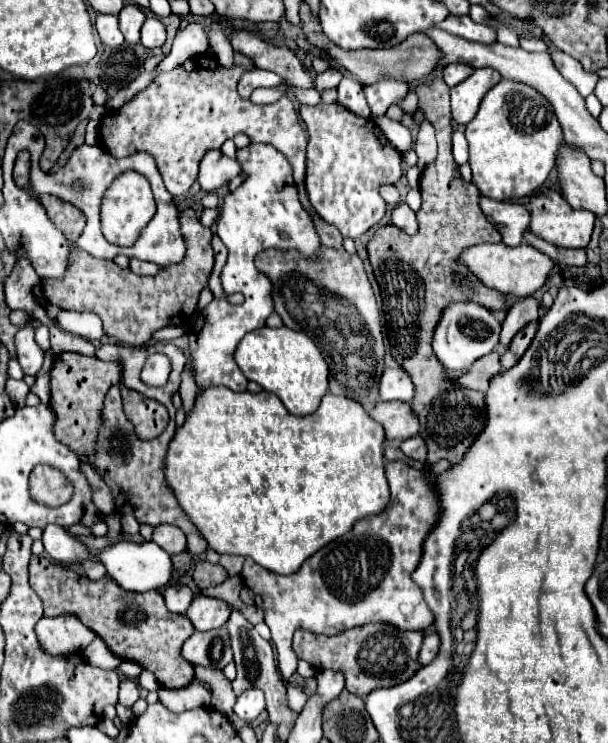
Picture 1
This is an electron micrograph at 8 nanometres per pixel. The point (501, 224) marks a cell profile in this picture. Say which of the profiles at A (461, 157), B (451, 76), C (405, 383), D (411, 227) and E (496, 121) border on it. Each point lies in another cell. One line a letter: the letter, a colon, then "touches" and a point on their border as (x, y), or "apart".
A: apart
B: apart
C: apart
D: apart
E: touches (499, 200)

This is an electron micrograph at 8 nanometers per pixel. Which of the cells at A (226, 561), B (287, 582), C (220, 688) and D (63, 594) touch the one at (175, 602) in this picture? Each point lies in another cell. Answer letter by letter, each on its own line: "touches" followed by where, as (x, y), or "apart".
A: apart
B: apart
C: apart
D: touches (167, 607)

